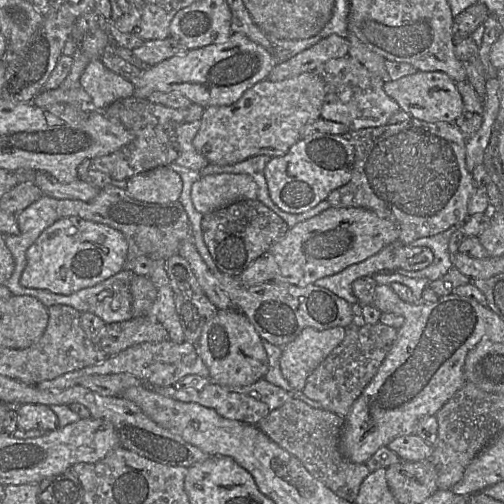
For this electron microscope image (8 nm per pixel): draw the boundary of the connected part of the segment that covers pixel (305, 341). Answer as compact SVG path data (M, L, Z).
M306 327L295 340L282 348L280 367L284 378L296 391L302 391L309 375L339 346L345 337L345 327L317 330Z

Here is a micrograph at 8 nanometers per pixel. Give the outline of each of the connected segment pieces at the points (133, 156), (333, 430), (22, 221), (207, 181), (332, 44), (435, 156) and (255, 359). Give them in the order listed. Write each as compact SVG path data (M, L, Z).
M133 95L113 102L100 111L108 119L119 121L132 133L133 139L113 153L94 158L90 169L104 172L113 180L128 180L141 172L175 162L178 158L175 138L176 125L200 120L204 109L205 107L196 103L191 103L187 107L172 108Z
M291 398L281 407L270 412L257 427L281 448L294 455L314 476L337 496L355 502L360 486L371 471L365 464L346 459L340 452L339 442L345 418L316 409L299 399Z
M43 195L38 201L16 214L16 220L20 231L19 234L4 236L5 244L11 252L15 262L14 271L4 285L10 290L13 296L22 296L23 293L27 294L25 296L29 296L29 291L34 291L34 288L26 288L20 284L20 277L26 266L26 251L46 228L59 219L57 215L58 201L59 200L56 198Z
M220 173L202 176L193 183L195 209L206 214L239 200L257 199L258 185L248 174Z
M332 34L290 59L276 64L267 79L282 81L301 73L316 71L325 62L331 59L342 58L348 54L348 38Z
M411 118L408 121L402 122L400 124L395 124L395 125L384 125L380 127L371 127L371 128L365 128L365 129L360 129L356 131L350 131L347 135L341 135L347 137L349 142L352 144L354 148L354 163L353 163L353 169L352 169L352 177L351 180L344 186L333 190L327 197L326 201L329 202L332 208L363 208L363 209L368 209L373 212L375 212L379 217L387 219L391 221L399 230L399 238L398 241L401 244L409 245L413 241L423 238L423 237L429 237L433 236L436 234L439 234L447 229L449 229L452 226L460 226L465 222L465 220L469 217L468 214L468 202L469 199L475 190L475 185L473 182L473 177L472 173L468 171L467 166L466 166L466 142L467 142L467 137L460 131L460 129L455 125L455 123L445 123L445 122L437 122L437 123L428 123L424 122L415 118Z
M239 309L218 310L203 327L197 342L198 353L208 367L211 383L242 387L264 378L268 356L255 327Z

